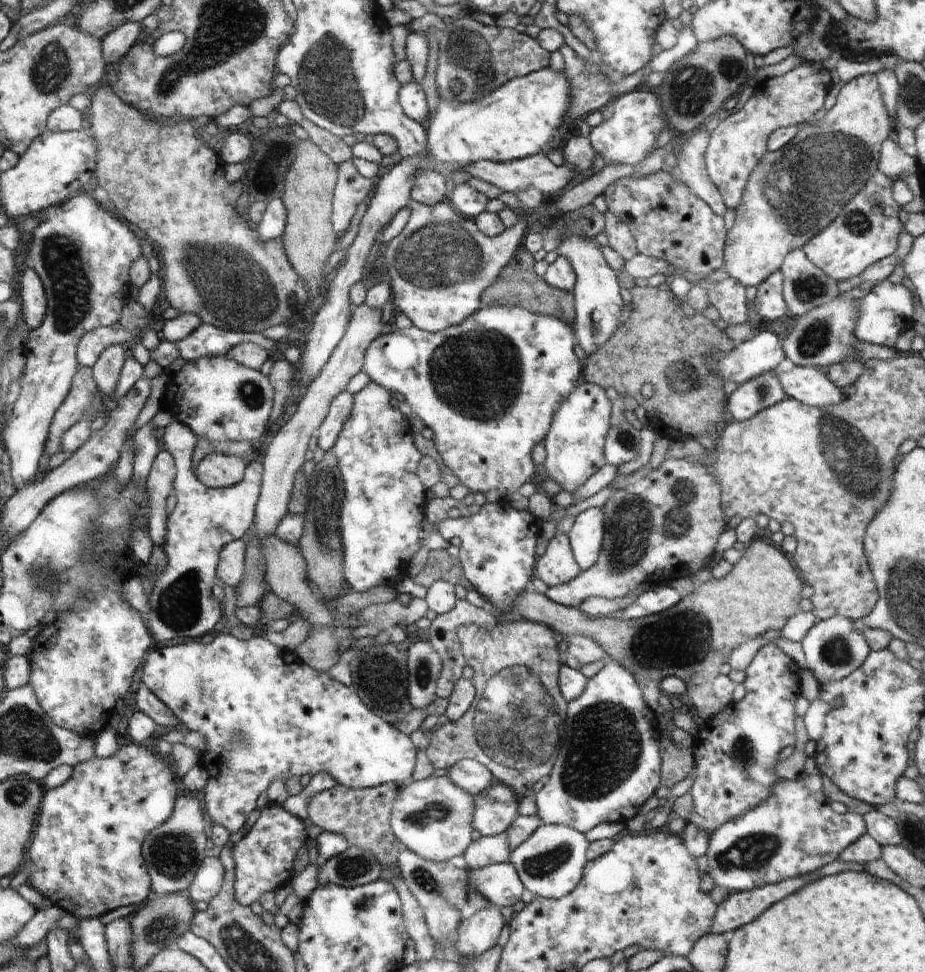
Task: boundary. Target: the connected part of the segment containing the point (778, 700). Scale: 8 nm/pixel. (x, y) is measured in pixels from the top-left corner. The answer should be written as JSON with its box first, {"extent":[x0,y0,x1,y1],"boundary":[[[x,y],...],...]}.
{"extent":[687,642,801,835],"boundary":[[[774,642],[760,647],[745,669],[744,698],[723,707],[720,713],[699,726],[692,745],[696,778],[689,790],[693,806],[687,823],[694,822],[711,835],[728,820],[740,818],[772,794],[772,788],[780,780],[776,776],[780,750],[796,746],[797,740],[794,700],[800,694],[798,672],[801,668],[796,664],[794,678],[794,661]]]}

